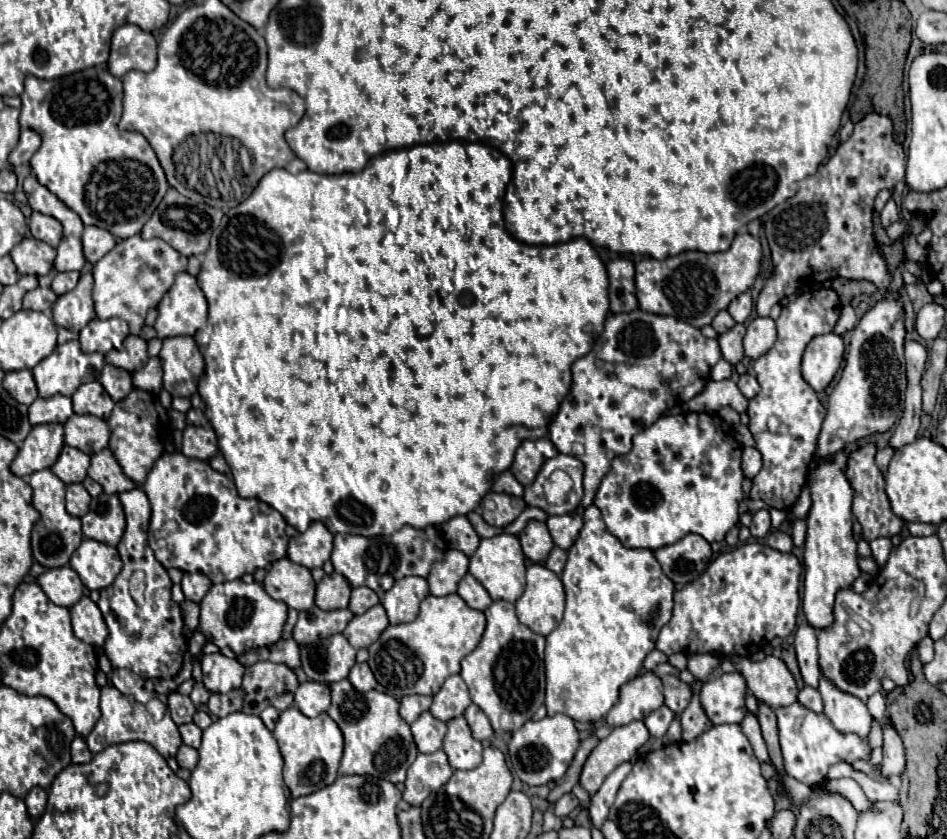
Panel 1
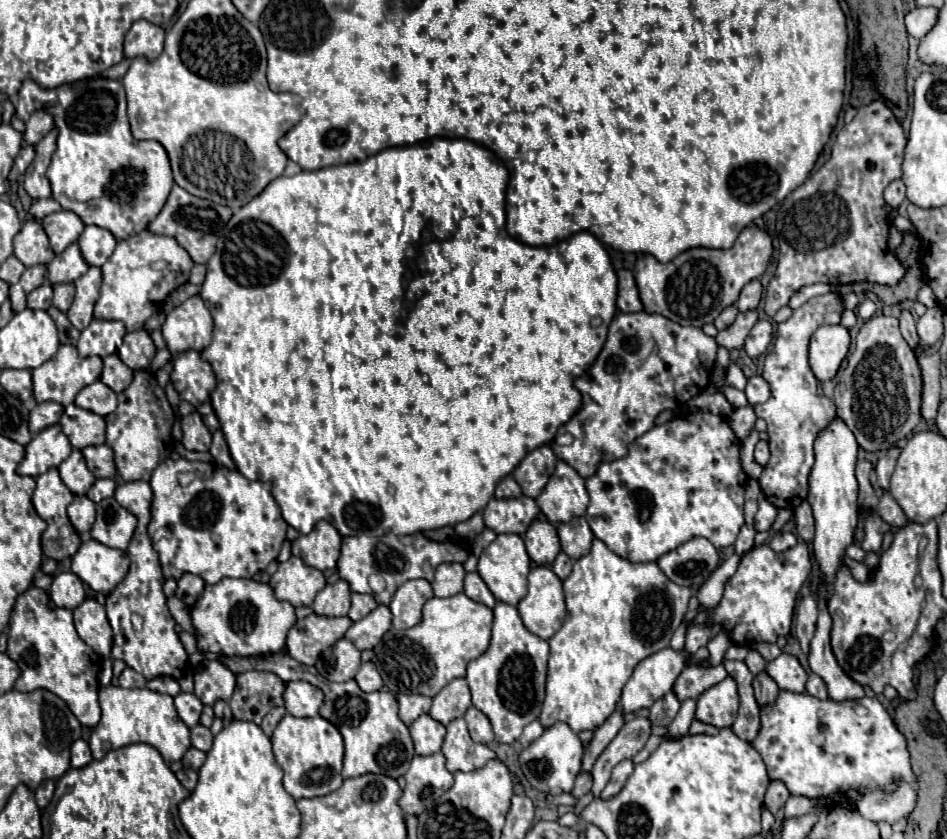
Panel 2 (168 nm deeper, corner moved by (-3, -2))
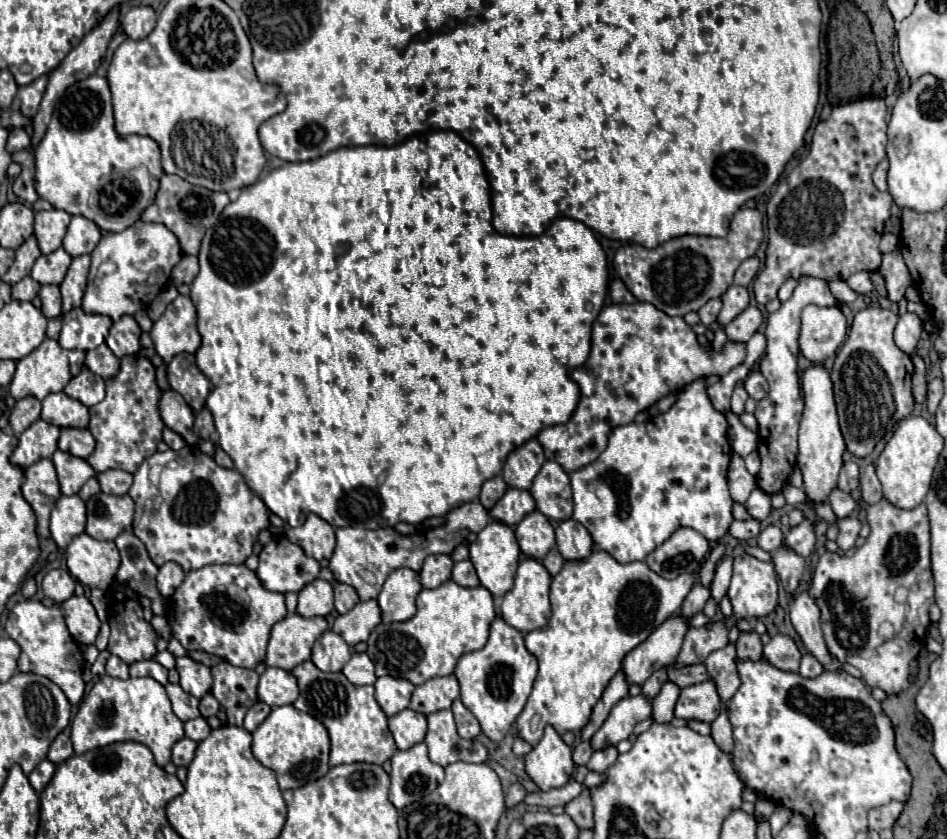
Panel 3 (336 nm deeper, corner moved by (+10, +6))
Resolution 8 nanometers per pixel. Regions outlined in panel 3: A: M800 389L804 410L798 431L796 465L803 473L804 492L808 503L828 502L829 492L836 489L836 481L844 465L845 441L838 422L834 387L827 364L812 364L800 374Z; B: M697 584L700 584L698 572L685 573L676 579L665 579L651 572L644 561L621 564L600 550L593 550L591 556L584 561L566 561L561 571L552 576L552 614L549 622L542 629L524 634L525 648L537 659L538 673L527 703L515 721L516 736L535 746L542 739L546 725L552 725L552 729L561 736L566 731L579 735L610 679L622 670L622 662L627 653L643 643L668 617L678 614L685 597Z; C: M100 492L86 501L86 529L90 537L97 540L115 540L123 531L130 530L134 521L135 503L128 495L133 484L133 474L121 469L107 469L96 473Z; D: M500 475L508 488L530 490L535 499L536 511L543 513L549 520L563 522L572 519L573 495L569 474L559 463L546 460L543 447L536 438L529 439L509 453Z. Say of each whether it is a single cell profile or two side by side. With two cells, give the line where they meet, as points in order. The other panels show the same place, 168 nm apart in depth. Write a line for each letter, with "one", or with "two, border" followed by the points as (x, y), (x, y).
A: one
B: one
C: two, border (100, 492), (114, 494), (127, 494)
D: two, border (546, 460), (533, 478), (530, 489)

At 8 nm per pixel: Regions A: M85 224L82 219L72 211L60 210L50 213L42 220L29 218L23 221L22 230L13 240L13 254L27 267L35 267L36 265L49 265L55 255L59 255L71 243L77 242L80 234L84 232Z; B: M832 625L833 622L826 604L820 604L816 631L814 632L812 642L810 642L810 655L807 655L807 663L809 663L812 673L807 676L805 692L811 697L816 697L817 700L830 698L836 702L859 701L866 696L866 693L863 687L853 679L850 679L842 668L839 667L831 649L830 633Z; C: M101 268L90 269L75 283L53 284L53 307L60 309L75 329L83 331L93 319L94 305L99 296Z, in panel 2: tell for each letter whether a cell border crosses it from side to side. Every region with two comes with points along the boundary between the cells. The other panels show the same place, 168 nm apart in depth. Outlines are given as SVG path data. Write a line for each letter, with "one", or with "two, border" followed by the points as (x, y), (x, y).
A: two, border (40, 221), (48, 239), (49, 247), (55, 254)
B: two, border (812, 672), (824, 683), (829, 697)
C: two, border (73, 283), (74, 295), (66, 313)

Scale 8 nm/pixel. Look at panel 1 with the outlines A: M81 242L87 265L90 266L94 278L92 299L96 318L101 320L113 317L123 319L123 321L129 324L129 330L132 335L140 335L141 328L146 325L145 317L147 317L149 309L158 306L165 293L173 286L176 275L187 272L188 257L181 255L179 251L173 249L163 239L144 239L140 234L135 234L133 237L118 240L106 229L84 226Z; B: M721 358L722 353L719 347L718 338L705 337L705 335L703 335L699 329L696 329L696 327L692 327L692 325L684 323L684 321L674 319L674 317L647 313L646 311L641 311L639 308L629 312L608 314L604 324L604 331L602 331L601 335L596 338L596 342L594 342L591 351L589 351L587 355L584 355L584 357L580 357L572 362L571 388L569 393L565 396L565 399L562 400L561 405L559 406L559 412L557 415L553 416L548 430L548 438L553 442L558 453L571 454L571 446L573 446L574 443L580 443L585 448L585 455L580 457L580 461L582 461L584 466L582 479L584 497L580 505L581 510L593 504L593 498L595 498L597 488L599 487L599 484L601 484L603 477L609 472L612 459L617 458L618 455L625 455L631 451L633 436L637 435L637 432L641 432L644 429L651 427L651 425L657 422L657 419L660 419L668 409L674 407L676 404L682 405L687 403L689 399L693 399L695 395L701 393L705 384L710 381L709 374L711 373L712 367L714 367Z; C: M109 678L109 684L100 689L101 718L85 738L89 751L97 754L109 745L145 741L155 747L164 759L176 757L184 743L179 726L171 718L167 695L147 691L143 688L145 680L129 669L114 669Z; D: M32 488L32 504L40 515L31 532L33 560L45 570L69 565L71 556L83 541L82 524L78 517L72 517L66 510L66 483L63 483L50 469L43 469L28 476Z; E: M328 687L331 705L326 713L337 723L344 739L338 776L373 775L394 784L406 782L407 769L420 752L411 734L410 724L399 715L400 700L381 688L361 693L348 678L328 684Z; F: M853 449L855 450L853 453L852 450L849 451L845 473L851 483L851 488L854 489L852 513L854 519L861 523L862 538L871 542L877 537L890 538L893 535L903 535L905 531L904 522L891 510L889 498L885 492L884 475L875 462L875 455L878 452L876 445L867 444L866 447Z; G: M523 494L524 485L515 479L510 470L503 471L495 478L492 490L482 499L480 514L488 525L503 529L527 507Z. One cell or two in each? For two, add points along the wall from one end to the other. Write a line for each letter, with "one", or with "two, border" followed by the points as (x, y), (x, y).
A: two, border (118, 240), (102, 257), (89, 265)
B: one
C: two, border (109, 683), (112, 683), (119, 690), (127, 694), (142, 688)
D: one
E: one
F: one
G: two, border (491, 490), (506, 493), (521, 496)

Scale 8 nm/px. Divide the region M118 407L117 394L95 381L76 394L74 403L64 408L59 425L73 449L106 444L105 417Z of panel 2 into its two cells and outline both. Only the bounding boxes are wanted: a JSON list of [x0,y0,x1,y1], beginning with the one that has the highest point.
[[74,380,118,418],[60,403,106,449]]

